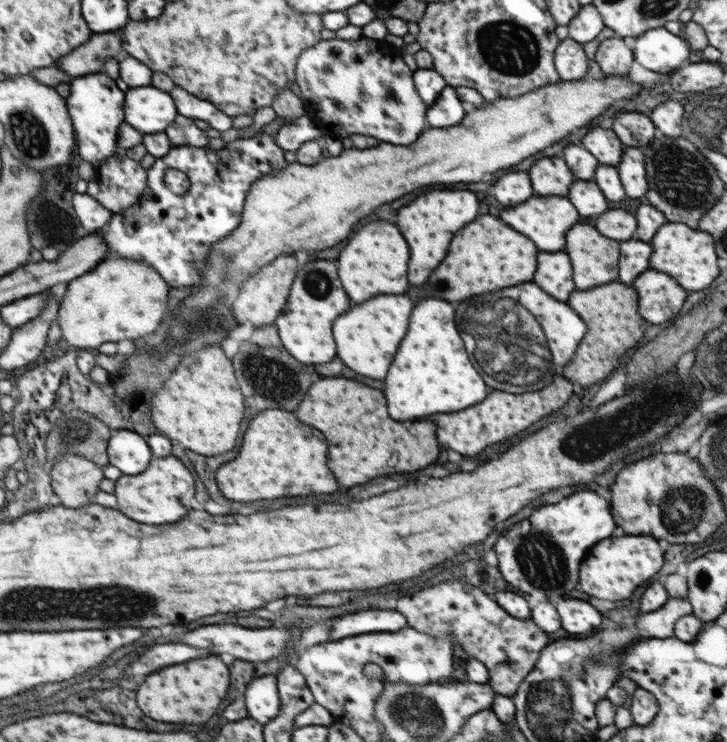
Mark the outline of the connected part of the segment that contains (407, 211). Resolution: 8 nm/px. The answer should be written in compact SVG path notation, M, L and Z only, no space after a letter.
M436 190L428 192L408 206L404 206L398 212L398 222L396 226L404 234L408 246L410 246L410 264L408 264L408 280L410 284L422 284L428 280L432 270L444 260L446 248L460 228L464 228L468 222L472 222L478 216L480 202L474 192L468 190Z

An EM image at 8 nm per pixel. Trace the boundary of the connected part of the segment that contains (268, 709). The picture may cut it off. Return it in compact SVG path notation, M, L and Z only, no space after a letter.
M277 675L252 678L245 688L244 701L249 716L263 726L274 720L281 709Z

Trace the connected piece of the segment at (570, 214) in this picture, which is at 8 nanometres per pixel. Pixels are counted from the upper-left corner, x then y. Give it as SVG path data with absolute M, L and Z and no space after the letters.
M532 196L530 200L526 200L526 204L520 204L516 208L506 208L500 218L504 218L506 224L516 232L528 236L538 246L538 250L546 252L564 250L566 232L580 222L580 214L576 212L576 208L566 198L560 196Z

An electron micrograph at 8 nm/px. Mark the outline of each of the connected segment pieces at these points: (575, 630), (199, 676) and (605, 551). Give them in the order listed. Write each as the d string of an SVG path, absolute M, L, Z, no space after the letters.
M578 598L562 600L556 604L556 608L560 614L561 628L570 634L588 634L602 624L600 612L584 600Z
M220 656L188 660L184 664L170 666L150 674L138 686L138 706L146 716L158 722L202 724L216 712L220 700L226 696L230 684L228 680L230 680L230 672L228 666L220 660Z
M620 536L620 538L606 538L598 542L586 562L580 566L580 588L596 598L602 600L624 600L632 596L632 592L652 578L664 564L662 548L658 540L650 536Z

